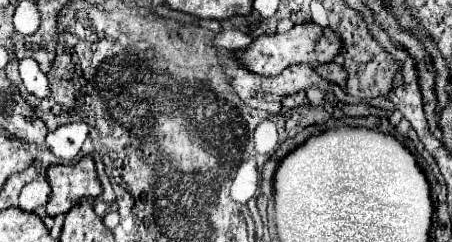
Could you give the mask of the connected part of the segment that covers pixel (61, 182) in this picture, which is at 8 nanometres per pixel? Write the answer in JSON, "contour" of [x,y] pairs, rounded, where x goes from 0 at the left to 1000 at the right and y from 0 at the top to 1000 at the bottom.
{"contour":[[[199,640],[159,682],[111,682],[106,756],[115,773],[102,864],[111,897],[146,880],[186,814],[212,822],[226,798],[226,764],[217,748],[212,690]]]}

